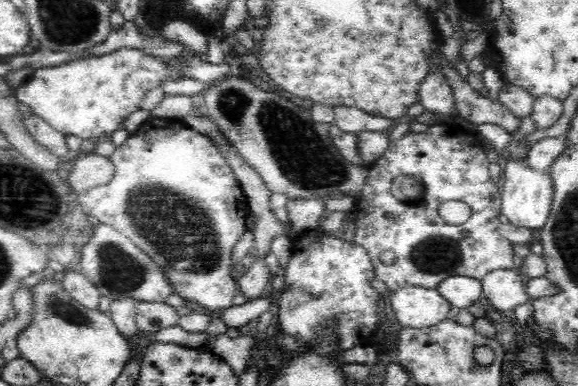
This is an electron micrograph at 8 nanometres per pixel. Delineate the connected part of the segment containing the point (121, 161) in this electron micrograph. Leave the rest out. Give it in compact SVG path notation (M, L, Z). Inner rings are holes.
M151 115L134 132L129 134L129 137L109 157L109 160L116 169L111 182L104 186L91 187L88 191L79 193L80 209L85 213L89 213L92 220L113 227L119 234L130 239L143 253L147 254L163 270L168 283L179 297L183 297L187 301L195 301L195 303L209 310L224 310L229 306L233 306L232 300L236 296L235 293L237 293L237 281L231 276L231 251L245 233L248 227L248 225L245 225L245 219L251 217L251 211L238 179L235 178L228 160L221 155L217 145L208 136L191 129L188 125L184 125L179 119Z

